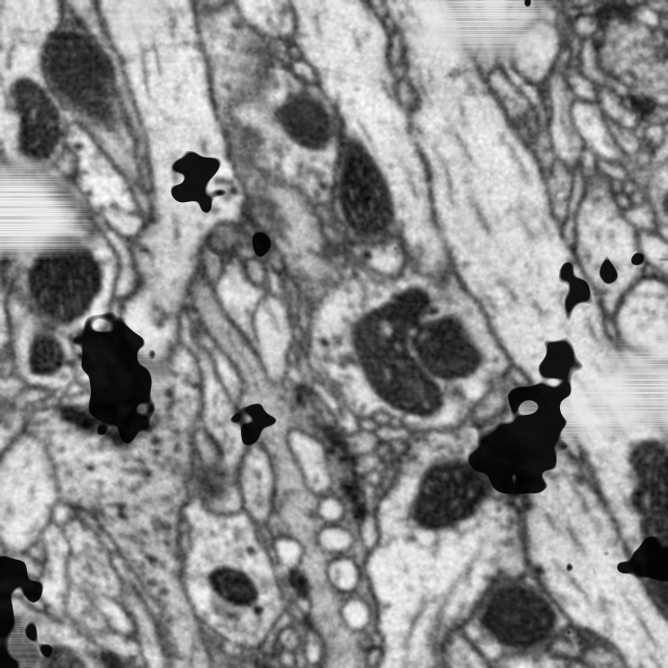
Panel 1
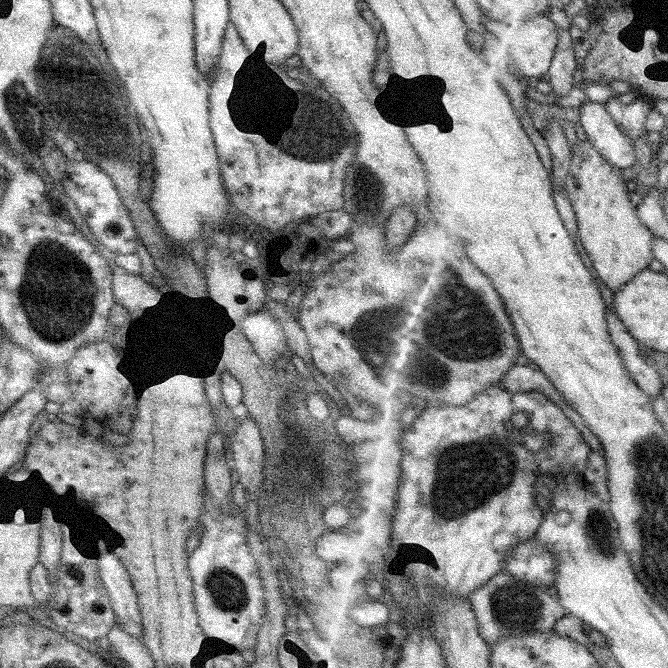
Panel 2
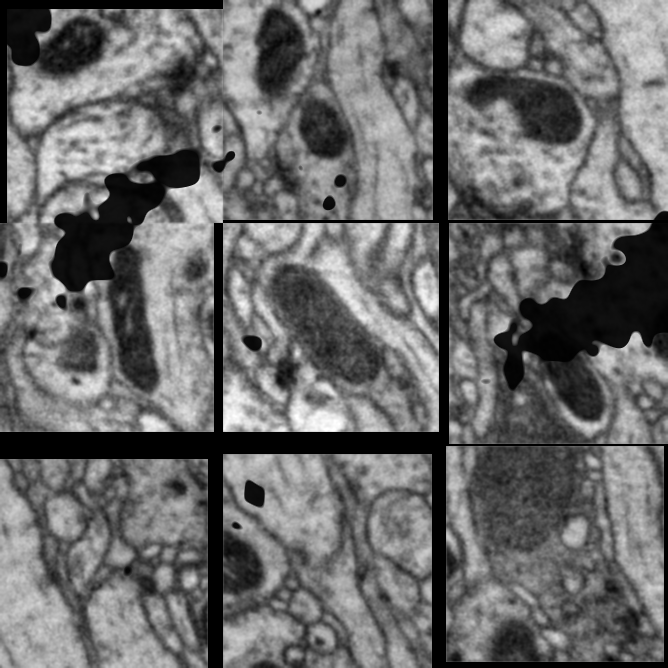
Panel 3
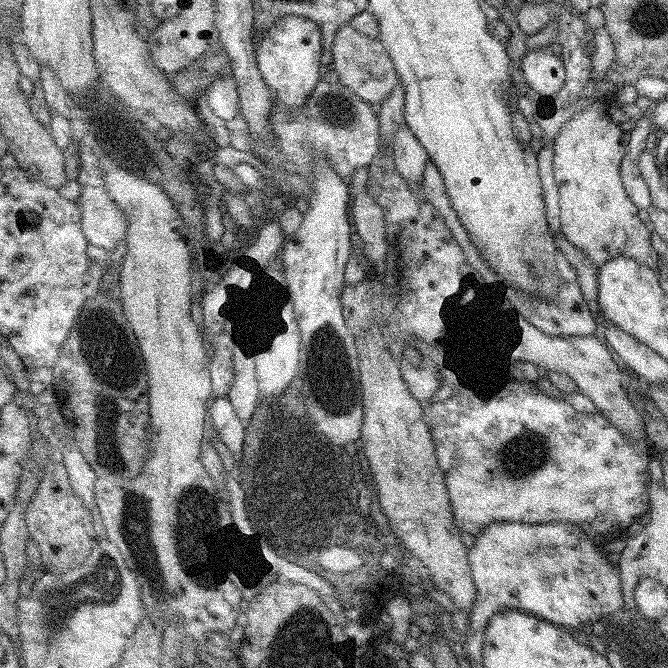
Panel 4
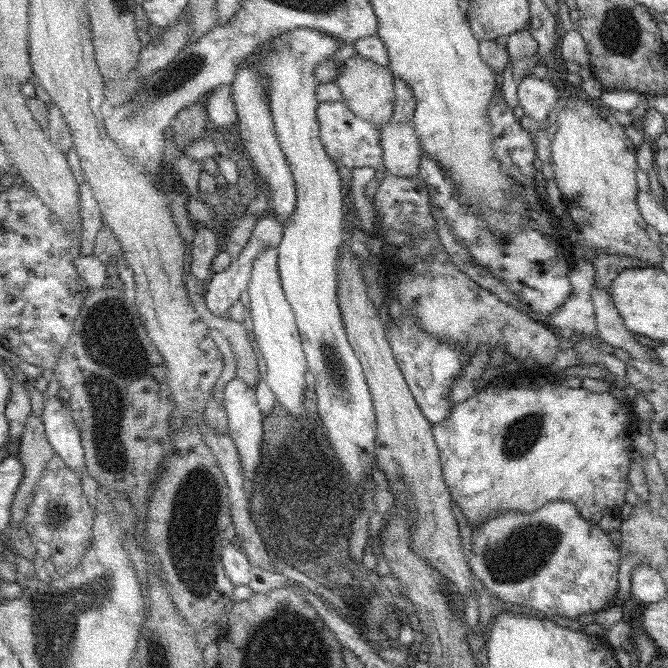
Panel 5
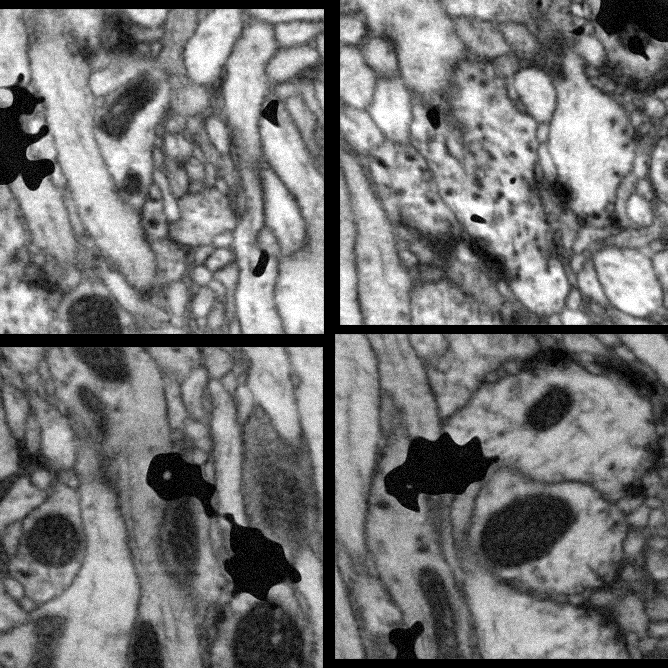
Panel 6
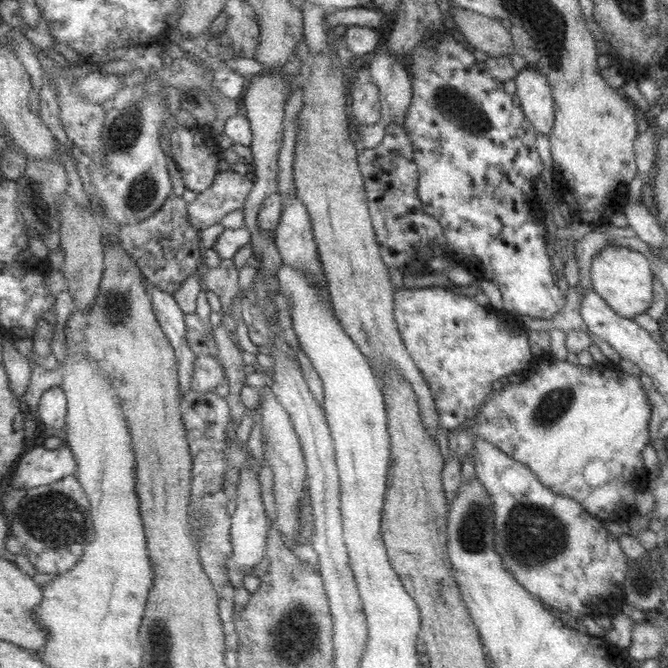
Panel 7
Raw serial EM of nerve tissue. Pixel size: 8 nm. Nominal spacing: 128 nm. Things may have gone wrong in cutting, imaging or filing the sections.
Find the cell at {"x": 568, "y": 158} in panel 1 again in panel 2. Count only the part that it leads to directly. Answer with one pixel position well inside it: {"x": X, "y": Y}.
{"x": 562, "y": 67}

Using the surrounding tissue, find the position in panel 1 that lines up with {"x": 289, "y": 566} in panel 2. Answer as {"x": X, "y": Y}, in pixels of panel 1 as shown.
{"x": 291, "y": 560}

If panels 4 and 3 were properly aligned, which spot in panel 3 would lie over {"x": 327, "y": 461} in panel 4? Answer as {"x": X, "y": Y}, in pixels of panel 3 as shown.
{"x": 562, "y": 458}

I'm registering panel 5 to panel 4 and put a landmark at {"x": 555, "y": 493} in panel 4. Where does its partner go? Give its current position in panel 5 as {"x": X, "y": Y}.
{"x": 541, "y": 482}

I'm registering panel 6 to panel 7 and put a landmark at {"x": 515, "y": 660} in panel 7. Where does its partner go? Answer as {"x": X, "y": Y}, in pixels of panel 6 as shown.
{"x": 505, "y": 648}

